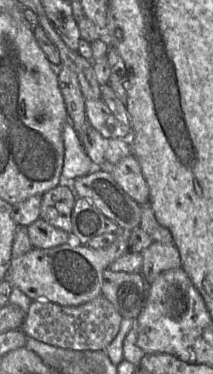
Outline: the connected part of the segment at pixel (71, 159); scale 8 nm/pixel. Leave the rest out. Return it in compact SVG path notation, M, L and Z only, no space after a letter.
M69 119L63 127L62 138L65 153L59 185L72 186L72 182L79 177L99 170L109 171L106 161L104 166L97 166L91 161Z

